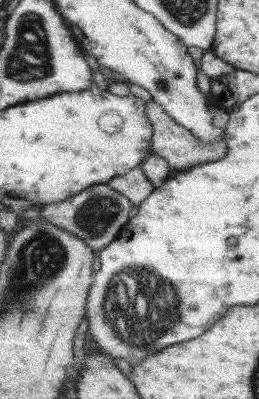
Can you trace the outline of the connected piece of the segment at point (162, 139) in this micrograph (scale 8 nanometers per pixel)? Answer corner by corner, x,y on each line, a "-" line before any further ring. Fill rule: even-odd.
156,101
145,103
147,115
153,124
153,144
151,152
161,156
169,163
173,172
188,170
207,162
223,159
228,152
227,142
202,142
191,130
183,127
178,121
175,121

